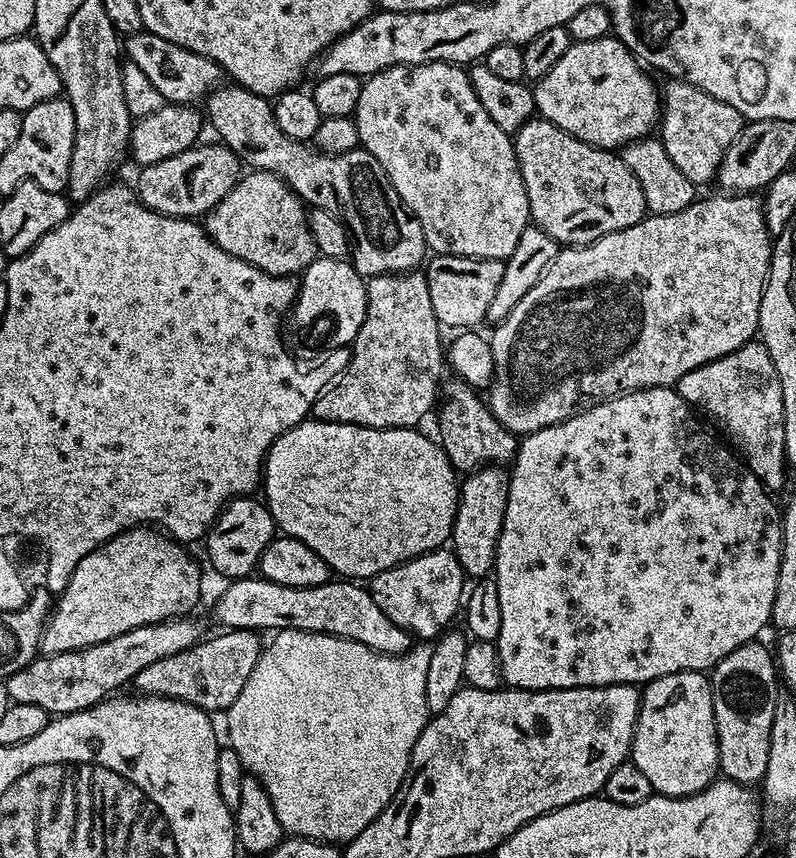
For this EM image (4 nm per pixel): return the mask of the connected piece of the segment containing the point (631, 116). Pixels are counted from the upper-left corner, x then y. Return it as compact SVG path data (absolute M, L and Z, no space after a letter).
M615 35L594 38L594 42L572 42L553 69L535 81L536 110L543 119L566 130L574 138L596 148L623 149L632 140L653 135L662 119L662 92L636 65L637 57Z

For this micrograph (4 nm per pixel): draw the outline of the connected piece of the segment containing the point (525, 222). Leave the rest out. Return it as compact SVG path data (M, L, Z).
M430 62L409 67L407 64L399 64L393 68L375 72L373 76L367 77L361 83L354 119L360 144L367 152L374 154L374 158L378 158L378 162L382 162L382 170L386 170L394 190L400 196L400 201L407 206L409 212L422 226L425 245L433 253L442 256L473 256L479 260L502 261L514 254L522 234L530 226L530 202L526 198L526 186L522 182L522 174L516 157L516 146L513 137L504 132L502 126L498 126L494 122L494 118L490 118L490 114L486 114L482 102L478 102L478 94L474 94L471 75L461 65Z

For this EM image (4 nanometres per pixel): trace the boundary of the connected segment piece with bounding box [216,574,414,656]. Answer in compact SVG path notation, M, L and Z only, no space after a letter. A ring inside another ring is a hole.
M253 574L242 580L233 580L227 586L229 588L216 600L216 620L228 630L241 628L255 632L264 628L293 628L325 632L362 642L362 646L370 646L370 650L391 656L402 655L414 644L413 637L405 628L390 622L390 618L382 614L371 591L348 578L332 578L322 586L295 588L278 586L278 582L270 582Z

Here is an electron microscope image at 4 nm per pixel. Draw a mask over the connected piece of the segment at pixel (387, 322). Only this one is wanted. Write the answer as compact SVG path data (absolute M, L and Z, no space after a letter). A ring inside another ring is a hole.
M423 271L392 272L367 281L366 318L352 339L348 369L316 399L311 415L335 424L357 424L363 428L414 428L428 411L435 409L442 392L440 375L446 372L446 348L440 345L442 325L430 306L430 286Z

